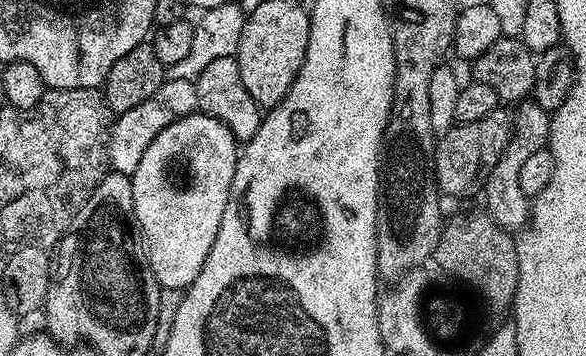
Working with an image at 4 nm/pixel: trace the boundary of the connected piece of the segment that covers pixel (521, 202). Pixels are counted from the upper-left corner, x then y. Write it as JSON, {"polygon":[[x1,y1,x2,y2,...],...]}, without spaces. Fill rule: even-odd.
{"polygon":[[526,98,516,105,513,117,513,137,507,142,507,150,495,162,493,168,488,169,484,177,485,184,485,208,489,215,499,227,506,230,513,228,524,229,531,220,531,200,519,190,519,170,523,170,523,162,527,162,530,154,535,150,546,147,549,143,549,121,550,113,545,112,532,99]]}

